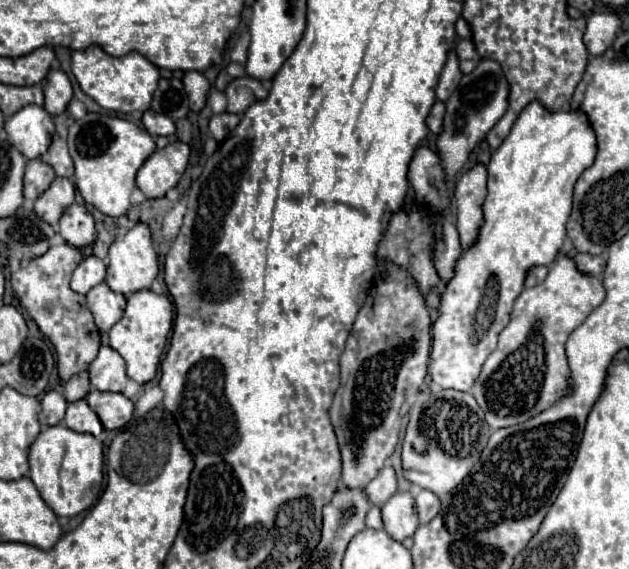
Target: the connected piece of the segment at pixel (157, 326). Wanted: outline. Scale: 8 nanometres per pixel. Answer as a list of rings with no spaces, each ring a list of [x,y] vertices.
[[[142,289],[128,297],[124,317],[118,323],[114,323],[114,327],[110,329],[110,347],[124,357],[128,377],[138,381],[140,385],[156,377],[160,357],[173,326],[173,310],[174,305],[168,296],[158,295],[150,289]]]

